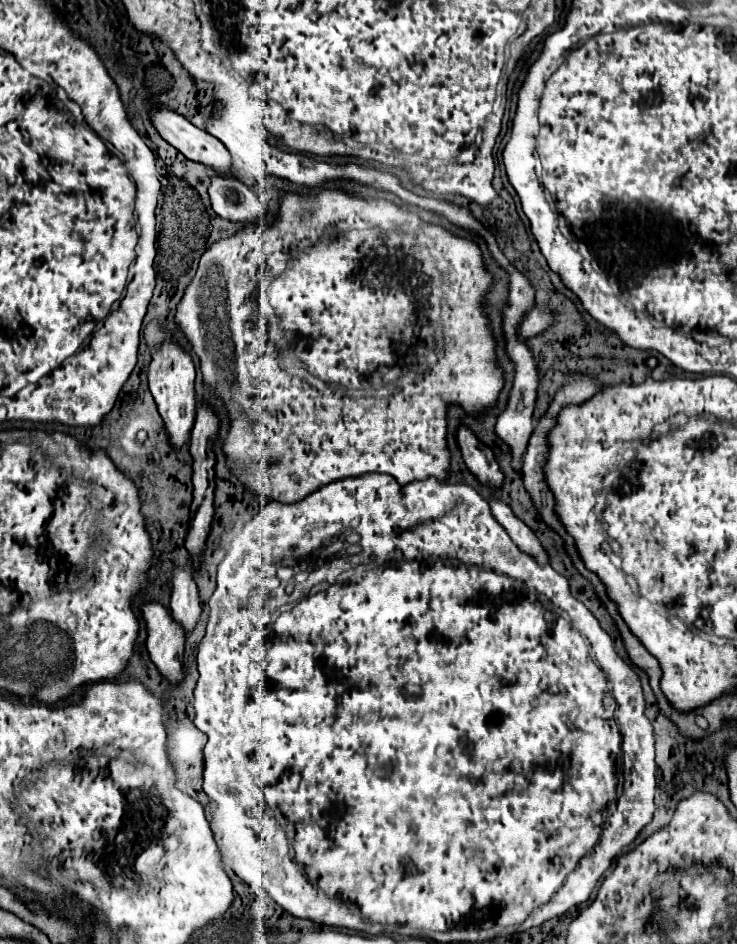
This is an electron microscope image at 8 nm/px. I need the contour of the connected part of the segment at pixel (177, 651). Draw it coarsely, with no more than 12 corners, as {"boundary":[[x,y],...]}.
{"boundary":[[156,600],[140,604],[146,648],[164,678],[182,678],[184,628]]}

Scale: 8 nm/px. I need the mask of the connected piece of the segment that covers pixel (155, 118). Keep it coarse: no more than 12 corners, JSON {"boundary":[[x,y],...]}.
{"boundary":[[152,112],[164,140],[188,160],[228,172],[226,146],[184,116]]}

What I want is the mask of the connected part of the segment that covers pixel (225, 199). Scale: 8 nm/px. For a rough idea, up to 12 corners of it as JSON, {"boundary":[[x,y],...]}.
{"boundary":[[214,176],[208,194],[224,220],[260,222],[268,206],[236,178]]}

